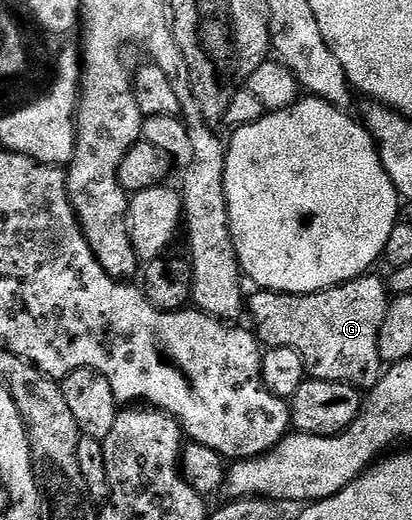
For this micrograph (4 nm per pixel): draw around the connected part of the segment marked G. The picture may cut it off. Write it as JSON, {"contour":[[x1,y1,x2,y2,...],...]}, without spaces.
{"contour":[[375,274,357,276,343,284,325,288,319,292,310,292,307,296,292,296,289,292,271,292,254,290,248,296,248,316,254,319,256,335,266,348,291,348,304,358,306,375,311,380,324,382,344,382,359,390,371,390,377,386,384,372,380,358,378,339,380,326,384,322,386,307,392,299,388,284]]}

